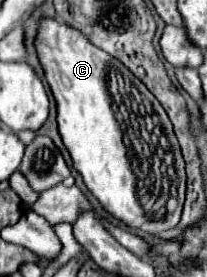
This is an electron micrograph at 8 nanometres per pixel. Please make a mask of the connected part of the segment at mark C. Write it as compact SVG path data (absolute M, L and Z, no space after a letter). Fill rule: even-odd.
M41 20L35 44L57 102L59 134L89 192L129 228L155 236L173 230L183 214L187 174L171 120L159 100L119 60L57 20ZM125 138L137 170L129 170Z

